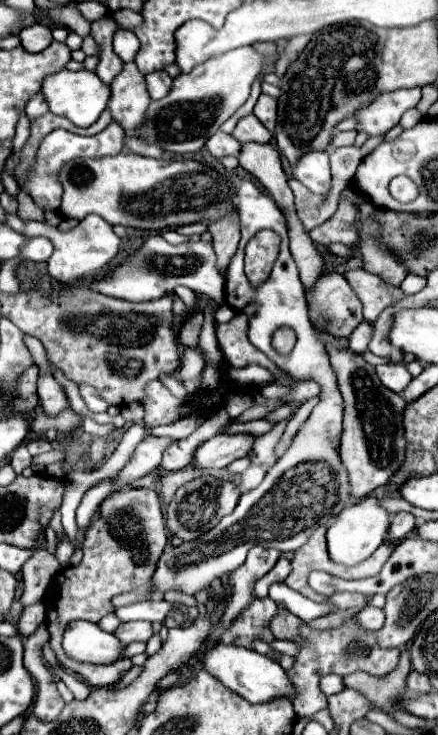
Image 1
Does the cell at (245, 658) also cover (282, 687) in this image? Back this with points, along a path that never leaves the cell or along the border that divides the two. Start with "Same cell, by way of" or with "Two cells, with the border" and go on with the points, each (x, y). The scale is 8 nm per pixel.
Same cell, by way of (264, 676)

